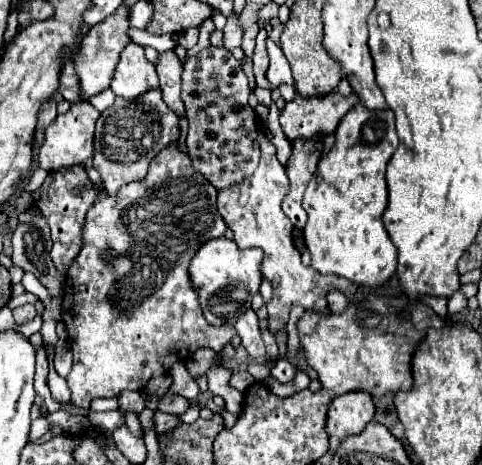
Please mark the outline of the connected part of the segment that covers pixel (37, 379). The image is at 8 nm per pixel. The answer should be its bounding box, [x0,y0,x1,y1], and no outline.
[34,349,60,411]

